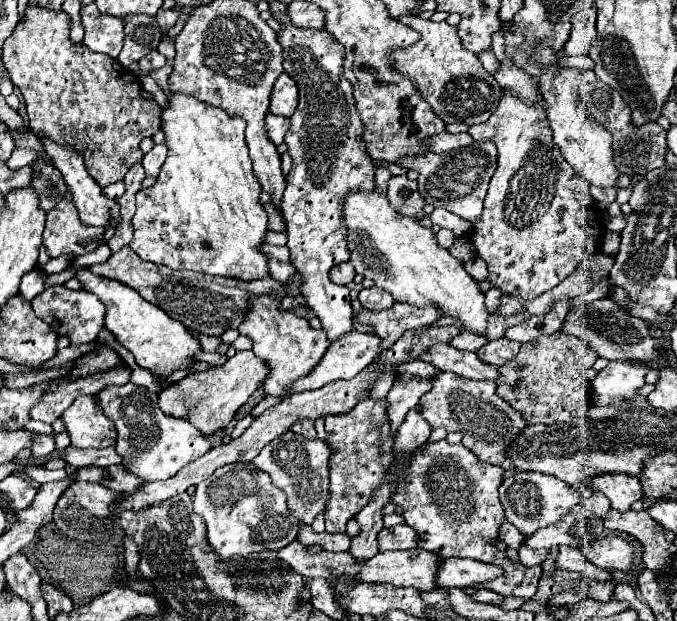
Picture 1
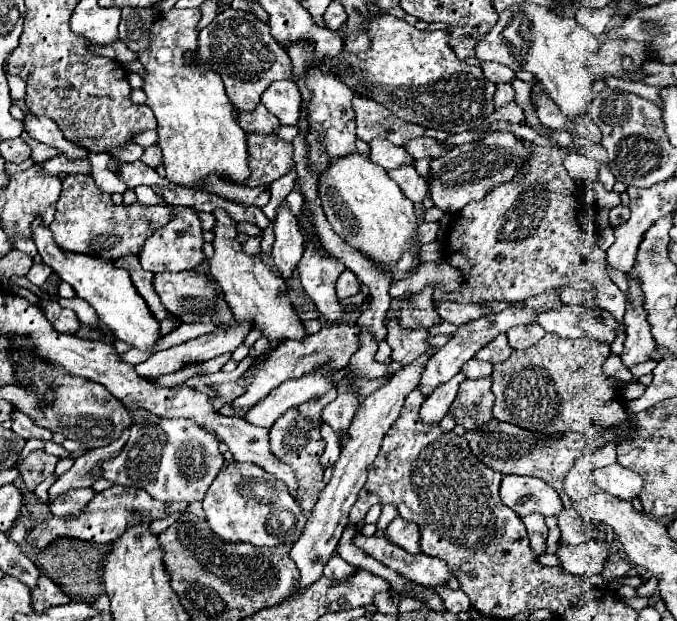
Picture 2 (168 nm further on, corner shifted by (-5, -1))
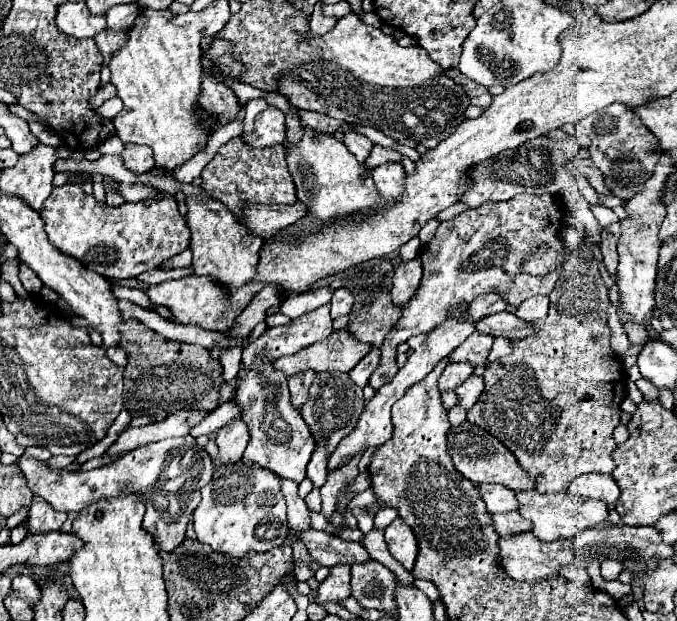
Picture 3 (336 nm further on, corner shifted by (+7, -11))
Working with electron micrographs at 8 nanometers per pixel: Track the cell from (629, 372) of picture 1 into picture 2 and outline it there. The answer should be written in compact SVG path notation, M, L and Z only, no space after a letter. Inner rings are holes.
M630 279L630 299L632 299L632 309L626 311L624 323L626 323L626 341L624 341L624 351L620 353L622 363L632 369L638 363L650 361L652 351L656 351L656 341L652 341L650 333L650 323L646 319L646 311L642 309L644 295L642 289L634 279Z

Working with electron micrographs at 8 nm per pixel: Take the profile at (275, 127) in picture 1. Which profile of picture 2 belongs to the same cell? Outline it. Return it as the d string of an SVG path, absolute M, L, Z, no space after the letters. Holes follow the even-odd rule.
M262 103L252 113L238 111L238 123L246 133L258 133L258 135L272 135L276 127L280 127L280 121L272 113L268 113L268 109Z

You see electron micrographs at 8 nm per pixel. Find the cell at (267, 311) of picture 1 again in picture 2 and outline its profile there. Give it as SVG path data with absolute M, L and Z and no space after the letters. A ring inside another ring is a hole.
M218 209L214 211L214 217L216 217L216 227L214 227L216 253L210 259L210 277L222 289L224 299L228 301L234 317L238 321L252 321L252 327L258 329L270 343L286 341L286 339L302 341L304 337L308 337L304 323L300 321L300 317L296 315L288 299L286 283L278 275L274 275L268 265L262 263L260 255L250 257L240 249L240 243L236 239L234 221L228 217L228 213Z

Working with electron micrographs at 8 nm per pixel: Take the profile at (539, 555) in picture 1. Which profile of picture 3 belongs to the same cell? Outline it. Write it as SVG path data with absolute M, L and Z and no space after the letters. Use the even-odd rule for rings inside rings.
M510 511L510 513L500 513L500 515L490 515L492 525L496 529L498 535L512 535L512 533L520 533L520 531L528 531L532 525L528 523L528 519L524 519L518 511Z

